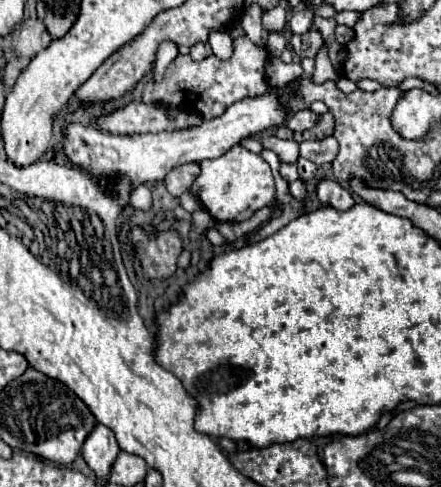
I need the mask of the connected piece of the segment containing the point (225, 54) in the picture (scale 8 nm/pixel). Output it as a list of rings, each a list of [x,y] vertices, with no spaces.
[[[213,31],[209,35],[209,45],[211,45],[215,57],[219,57],[219,59],[229,59],[233,55],[233,39],[227,31],[223,31],[223,33]]]

